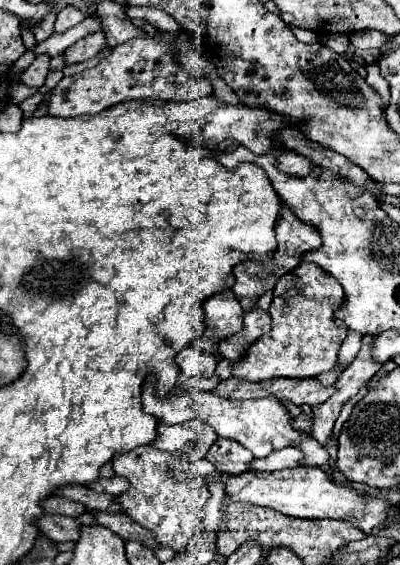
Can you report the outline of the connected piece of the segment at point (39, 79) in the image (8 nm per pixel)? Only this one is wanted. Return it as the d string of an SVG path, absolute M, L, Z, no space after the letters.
M39 55L35 57L33 65L21 73L21 83L39 89L41 85L45 85L45 77L49 73L49 57L47 55Z

